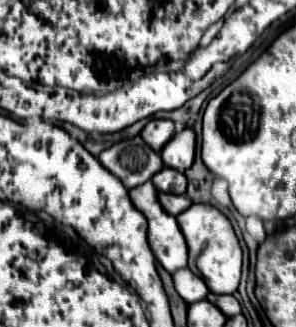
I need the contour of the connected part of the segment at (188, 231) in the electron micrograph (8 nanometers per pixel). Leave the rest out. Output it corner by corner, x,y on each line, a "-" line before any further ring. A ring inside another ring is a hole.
191,204
189,210
177,216
177,222
187,240
189,260
195,260
207,288
213,294
233,294
241,280
241,246
231,222
211,204

